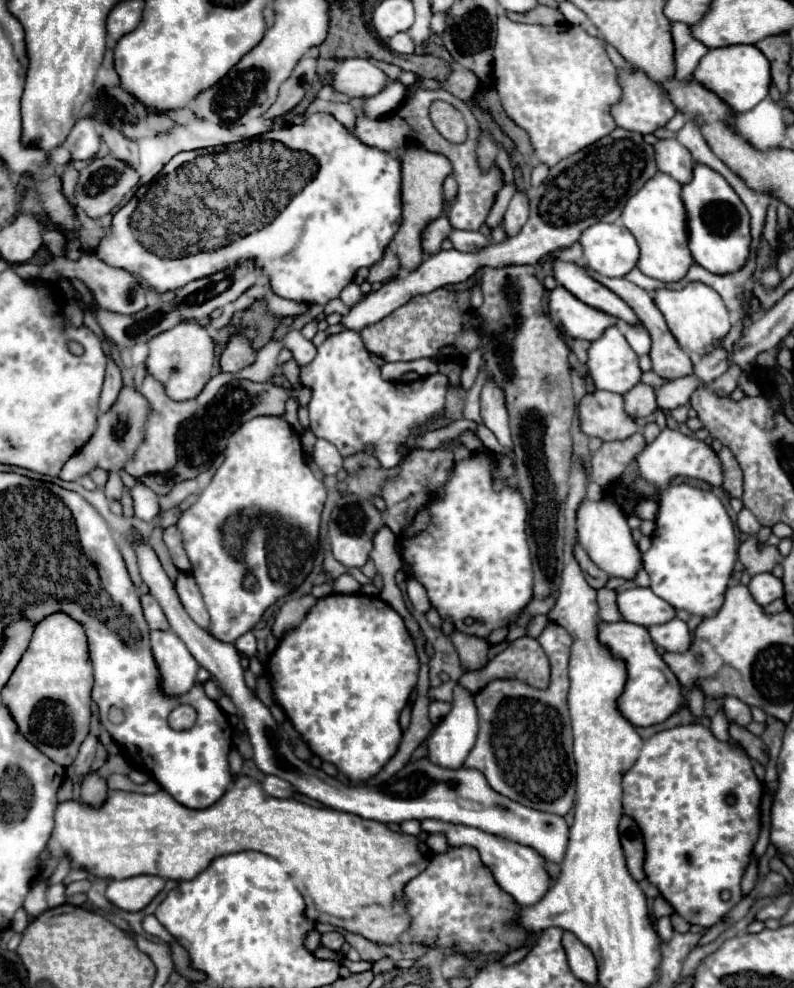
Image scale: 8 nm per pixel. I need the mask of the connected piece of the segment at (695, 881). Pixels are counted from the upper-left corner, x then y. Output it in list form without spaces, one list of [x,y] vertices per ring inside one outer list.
[[[700,723],[650,737],[636,765],[624,775],[624,813],[636,819],[648,843],[646,877],[690,925],[712,927],[742,899],[740,877],[758,839],[762,793],[764,785],[756,779],[748,755],[732,741],[718,741]]]

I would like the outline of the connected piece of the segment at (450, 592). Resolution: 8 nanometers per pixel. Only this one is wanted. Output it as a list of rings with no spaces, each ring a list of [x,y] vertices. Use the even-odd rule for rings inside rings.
[[[480,451],[480,453],[474,453],[472,459],[466,459],[462,463],[456,463],[454,469],[452,469],[452,475],[446,483],[446,493],[444,493],[444,499],[434,499],[432,503],[428,503],[426,509],[422,509],[414,523],[404,531],[404,541],[402,541],[402,559],[412,567],[412,575],[426,587],[428,591],[428,597],[432,601],[432,607],[438,609],[440,617],[450,617],[454,623],[456,623],[456,629],[462,631],[462,633],[468,633],[468,635],[476,635],[476,637],[488,637],[490,631],[502,627],[502,625],[508,625],[512,619],[518,617],[518,613],[522,611],[522,607],[530,601],[530,597],[533,596],[533,564],[528,545],[528,537],[526,533],[528,521],[528,513],[526,513],[526,507],[524,507],[524,499],[520,499],[520,493],[510,489],[510,487],[504,487],[502,491],[494,493],[492,491],[492,455],[486,453],[486,451]],[[464,619],[472,619],[470,625],[464,623]]]

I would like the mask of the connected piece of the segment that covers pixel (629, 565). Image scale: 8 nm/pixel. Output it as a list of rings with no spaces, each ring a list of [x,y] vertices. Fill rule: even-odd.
[[[588,497],[576,509],[576,541],[588,553],[588,557],[610,577],[632,579],[636,571],[642,567],[642,553],[638,551],[630,527],[626,523],[624,513],[620,511],[618,503],[610,497],[602,501],[590,501]]]

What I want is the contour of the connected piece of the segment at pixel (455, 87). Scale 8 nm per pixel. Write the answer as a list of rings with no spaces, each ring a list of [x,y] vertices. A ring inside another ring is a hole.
[[[454,69],[444,83],[438,83],[438,81],[432,81],[432,79],[422,79],[422,81],[418,81],[416,85],[408,87],[408,97],[412,95],[412,91],[414,91],[416,87],[430,87],[430,89],[442,87],[442,89],[450,91],[452,95],[456,95],[458,99],[468,101],[470,95],[476,93],[478,85],[480,85],[480,79],[478,79],[472,71],[468,71],[468,69]]]

